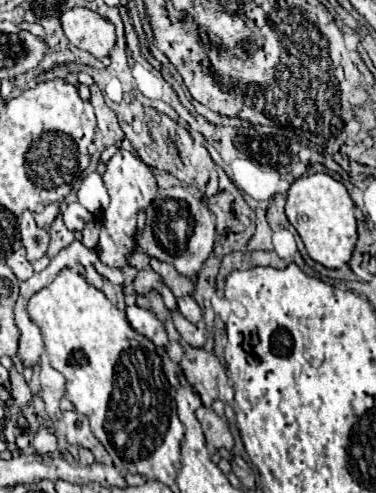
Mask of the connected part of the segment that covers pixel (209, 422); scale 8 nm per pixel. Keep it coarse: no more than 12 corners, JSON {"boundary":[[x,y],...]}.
{"boundary":[[197,408],[207,444],[233,448],[233,436],[213,408]]}

